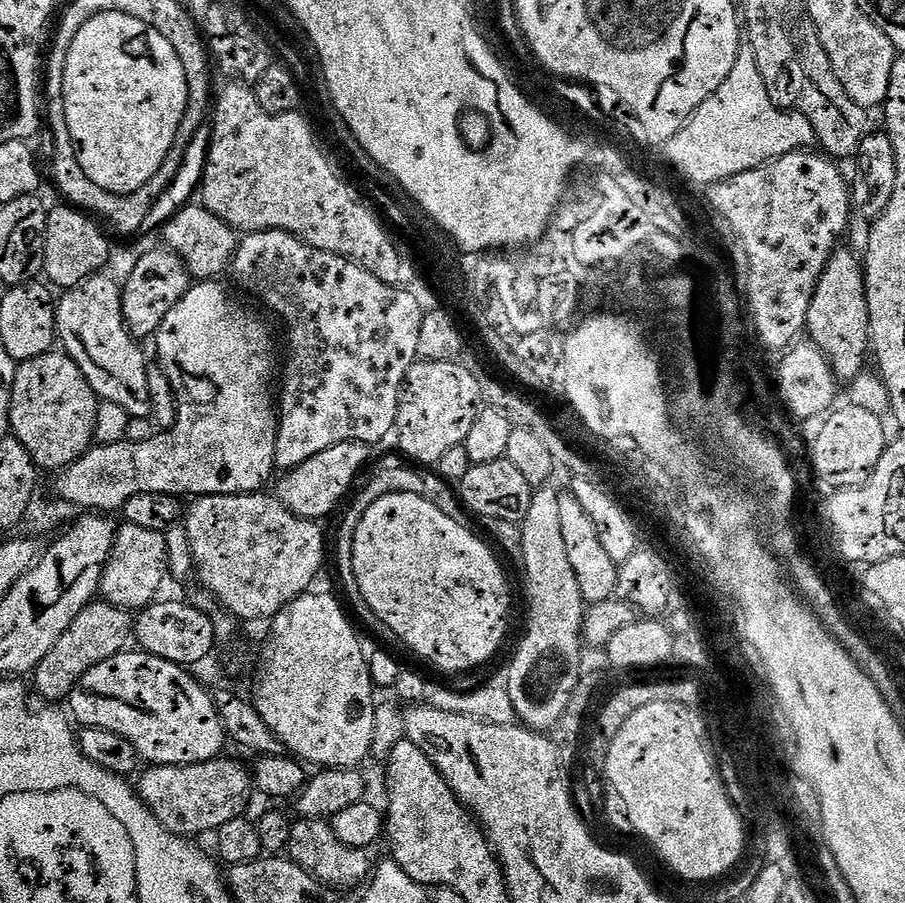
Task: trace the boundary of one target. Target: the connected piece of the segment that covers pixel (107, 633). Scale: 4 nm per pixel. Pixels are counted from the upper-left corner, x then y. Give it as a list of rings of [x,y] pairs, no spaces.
[[[107,602],[89,604],[72,623],[71,628],[58,642],[58,646],[52,651],[51,657],[47,661],[46,668],[49,668],[49,694],[47,693],[47,695],[49,697],[70,695],[72,687],[74,687],[74,692],[90,669],[97,668],[102,662],[125,651],[131,645],[128,643],[134,640],[134,616],[133,620],[132,616],[133,613],[129,609],[119,608]]]

